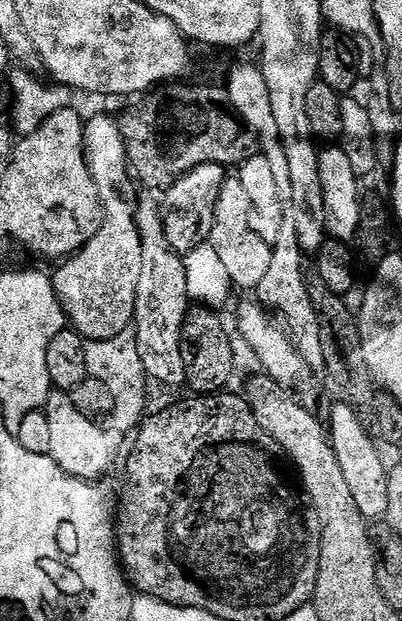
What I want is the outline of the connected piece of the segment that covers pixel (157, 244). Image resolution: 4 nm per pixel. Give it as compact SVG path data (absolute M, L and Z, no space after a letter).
M144 199L135 208L136 224L142 237L142 281L138 281L134 330L138 357L142 357L149 380L176 387L185 382L182 329L188 318L190 300L186 289L184 260L170 245L161 208L152 199Z

